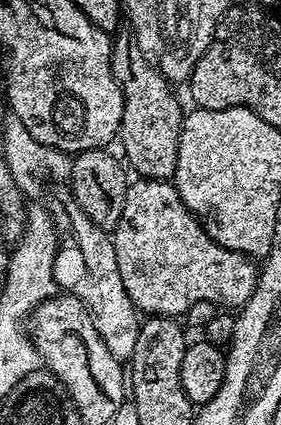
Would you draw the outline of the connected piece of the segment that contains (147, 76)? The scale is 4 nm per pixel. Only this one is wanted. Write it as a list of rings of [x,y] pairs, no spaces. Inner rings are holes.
[[[118,36],[113,41],[113,73],[117,76],[117,81],[121,85],[121,94],[125,102],[123,103],[123,119],[121,120],[121,131],[119,142],[125,148],[124,160],[129,160],[128,168],[134,169],[136,176],[150,181],[167,181],[177,170],[177,156],[179,155],[179,135],[181,134],[181,123],[183,120],[183,108],[177,102],[177,97],[173,94],[174,86],[162,73],[157,70],[156,65],[141,52],[135,44],[132,36]]]

